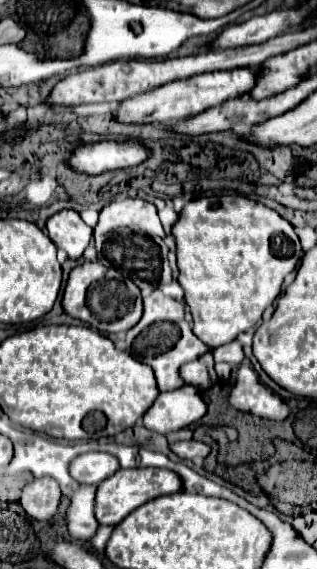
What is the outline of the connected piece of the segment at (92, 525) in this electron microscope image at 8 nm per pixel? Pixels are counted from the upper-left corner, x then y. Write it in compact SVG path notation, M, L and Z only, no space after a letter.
M88 484L78 486L78 490L72 494L66 520L68 532L76 540L90 540L98 530L98 522L94 518L94 494L96 486Z

